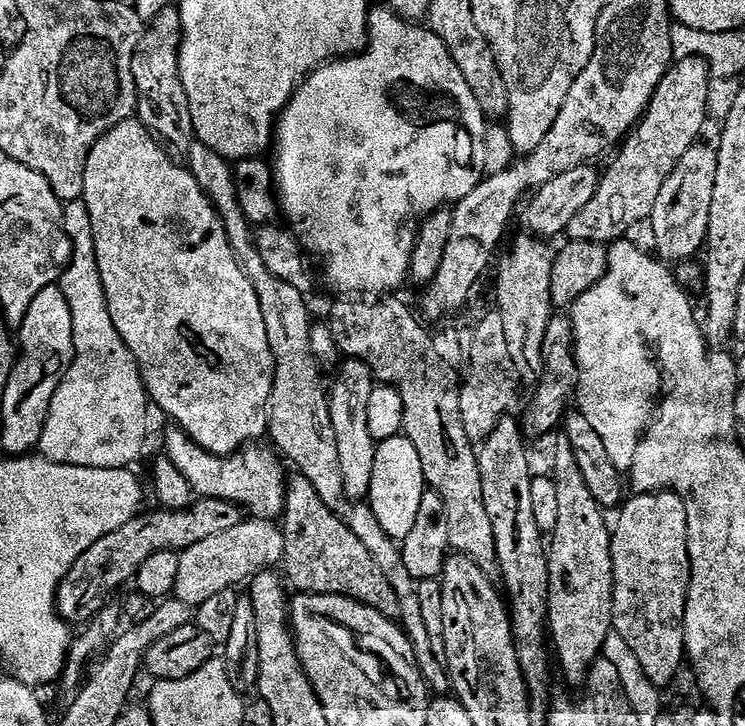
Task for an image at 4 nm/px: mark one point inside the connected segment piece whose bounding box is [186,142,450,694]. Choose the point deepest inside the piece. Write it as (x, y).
(299, 422)

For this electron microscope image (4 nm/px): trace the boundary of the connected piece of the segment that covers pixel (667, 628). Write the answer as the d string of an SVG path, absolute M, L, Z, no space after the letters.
M665 490L663 492L642 492L632 494L621 503L618 509L616 524L611 529L612 533L612 577L614 586L612 587L612 627L622 638L626 638L626 646L638 654L638 663L641 664L642 670L646 670L646 678L654 682L658 689L667 689L667 684L672 684L676 680L676 675L680 672L680 667L685 667L686 653L684 650L684 615L686 614L686 602L688 601L688 587L692 581L692 559L688 553L688 511L686 502L678 493Z

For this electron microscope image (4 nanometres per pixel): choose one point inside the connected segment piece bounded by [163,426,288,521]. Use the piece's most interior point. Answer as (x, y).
(253, 477)

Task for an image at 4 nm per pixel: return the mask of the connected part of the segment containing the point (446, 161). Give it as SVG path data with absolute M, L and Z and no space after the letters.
M381 6L381 8L373 7L368 14L368 42L365 44L364 50L356 53L354 56L346 56L338 60L333 60L327 64L322 64L316 71L310 73L310 75L305 78L304 83L297 88L296 93L292 95L292 101L284 107L274 133L274 153L276 152L276 164L274 160L274 187L278 193L278 208L282 213L282 216L285 216L285 218L288 219L288 221L286 221L287 227L290 229L292 235L299 240L305 252L311 254L313 257L320 256L320 264L324 267L324 276L322 272L323 283L325 280L334 291L340 292L336 294L359 294L364 298L380 298L385 294L395 293L392 292L395 288L402 287L404 279L407 281L410 276L410 262L412 261L412 255L414 254L416 239L420 233L420 226L423 224L424 220L430 213L436 212L439 208L455 206L462 198L466 198L466 194L470 194L470 190L474 190L474 186L478 186L480 181L485 179L485 131L486 121L482 114L482 106L478 106L478 101L474 98L473 92L470 91L470 86L466 86L466 78L462 78L462 70L458 70L458 66L454 66L454 58L450 58L450 54L446 50L442 38L438 38L438 34L434 34L431 27L417 26L415 23L403 20L401 16L395 16L391 8L387 6Z

